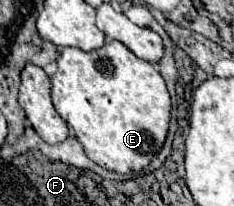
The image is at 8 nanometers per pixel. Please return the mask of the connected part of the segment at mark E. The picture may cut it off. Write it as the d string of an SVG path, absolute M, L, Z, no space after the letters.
M108 40L100 50L90 52L80 48L64 48L56 62L58 70L52 76L52 102L56 112L68 122L69 135L79 140L86 156L98 166L118 174L142 172L160 152L170 124L170 96L156 66L138 58L116 40Z

